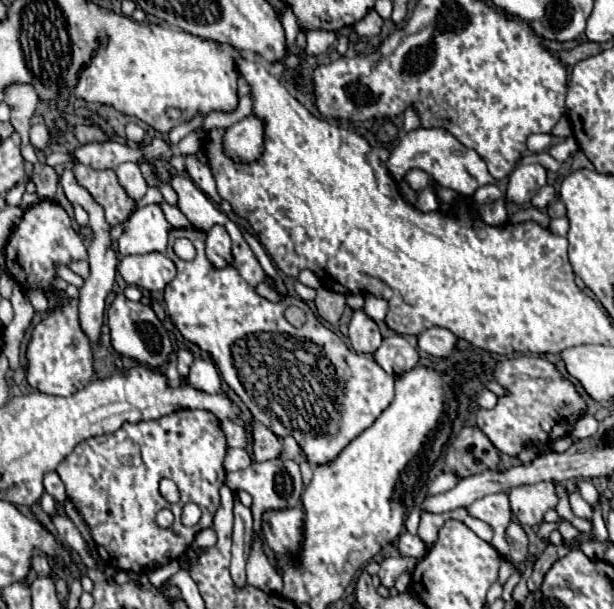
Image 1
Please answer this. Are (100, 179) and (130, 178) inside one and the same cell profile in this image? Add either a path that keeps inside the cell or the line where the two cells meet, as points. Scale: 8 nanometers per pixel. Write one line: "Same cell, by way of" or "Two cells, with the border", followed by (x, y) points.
Two cells, with the border (115, 169), (115, 172), (117, 173), (117, 178), (119, 179), (121, 186), (125, 188), (127, 194), (129, 194), (131, 198), (134, 198), (138, 201)

